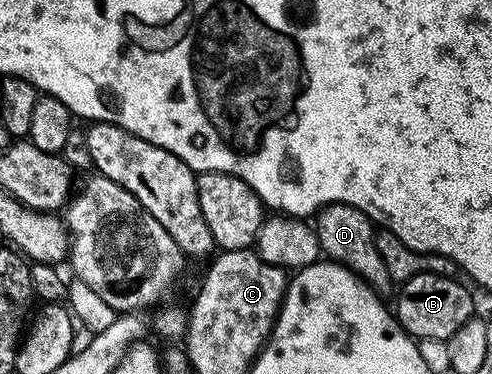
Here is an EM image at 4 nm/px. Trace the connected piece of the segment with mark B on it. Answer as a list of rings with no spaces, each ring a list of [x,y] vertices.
[[[422,272],[413,278],[402,281],[403,288],[394,297],[393,311],[399,325],[406,330],[407,335],[416,341],[425,338],[448,340],[461,326],[465,326],[475,315],[475,300],[471,292],[463,284],[458,284],[451,276],[438,276]]]

